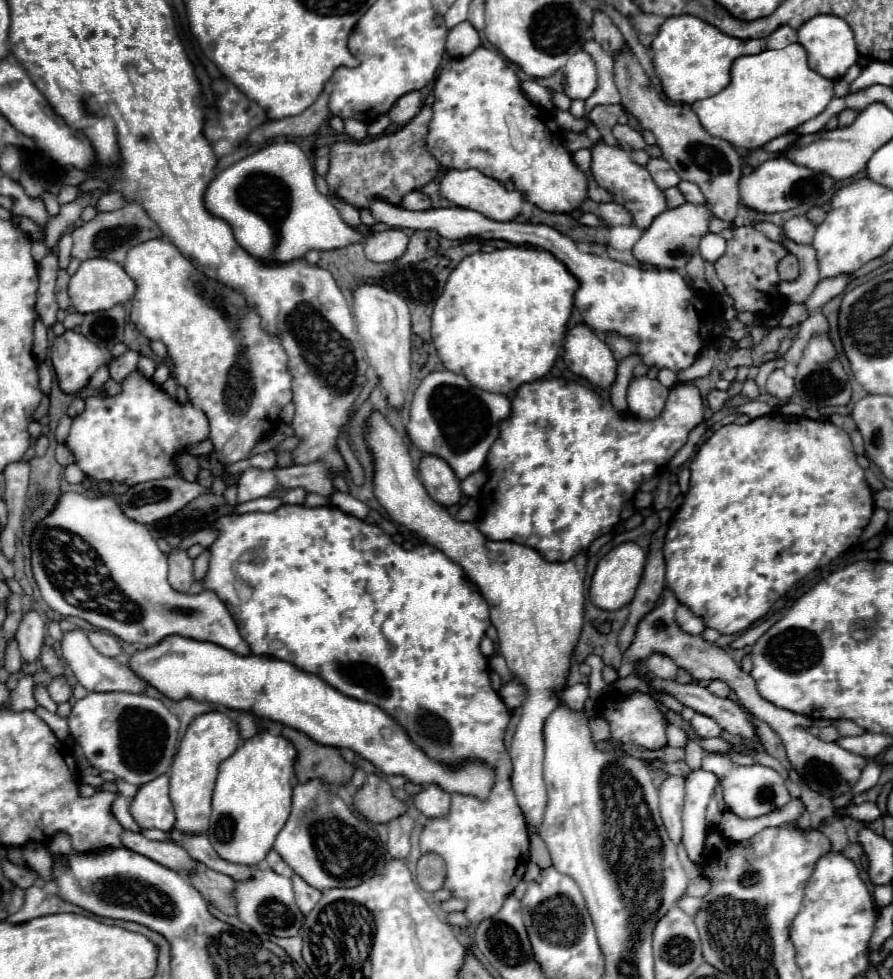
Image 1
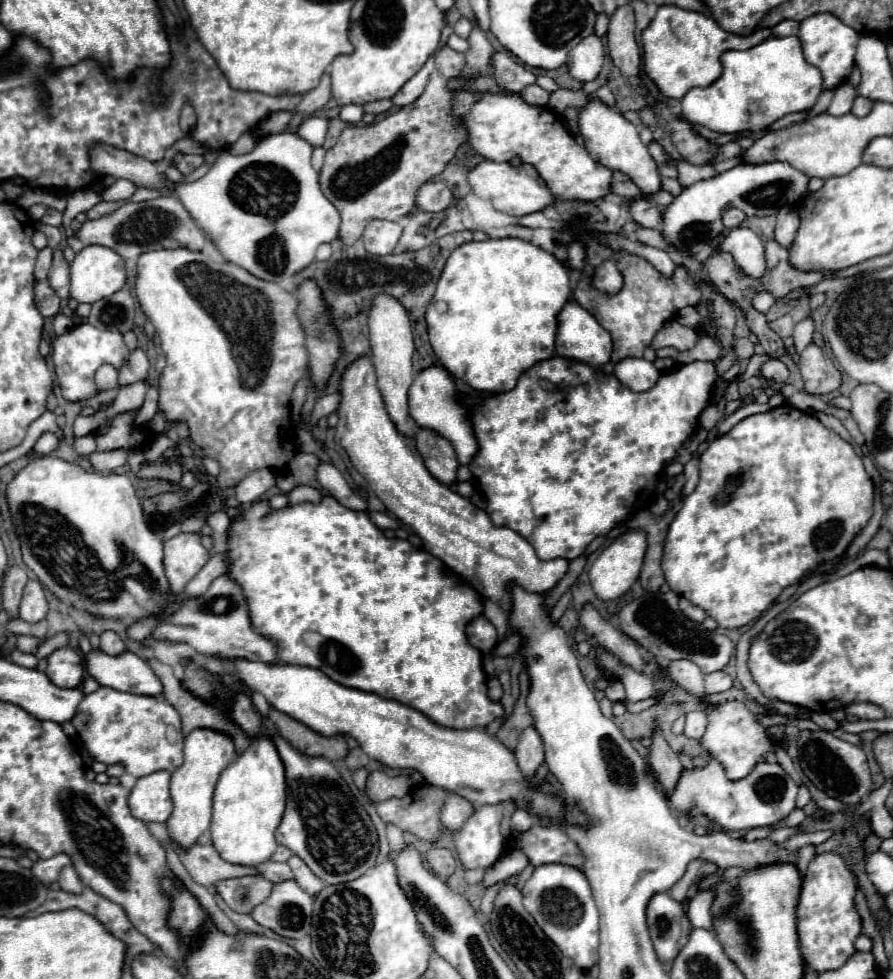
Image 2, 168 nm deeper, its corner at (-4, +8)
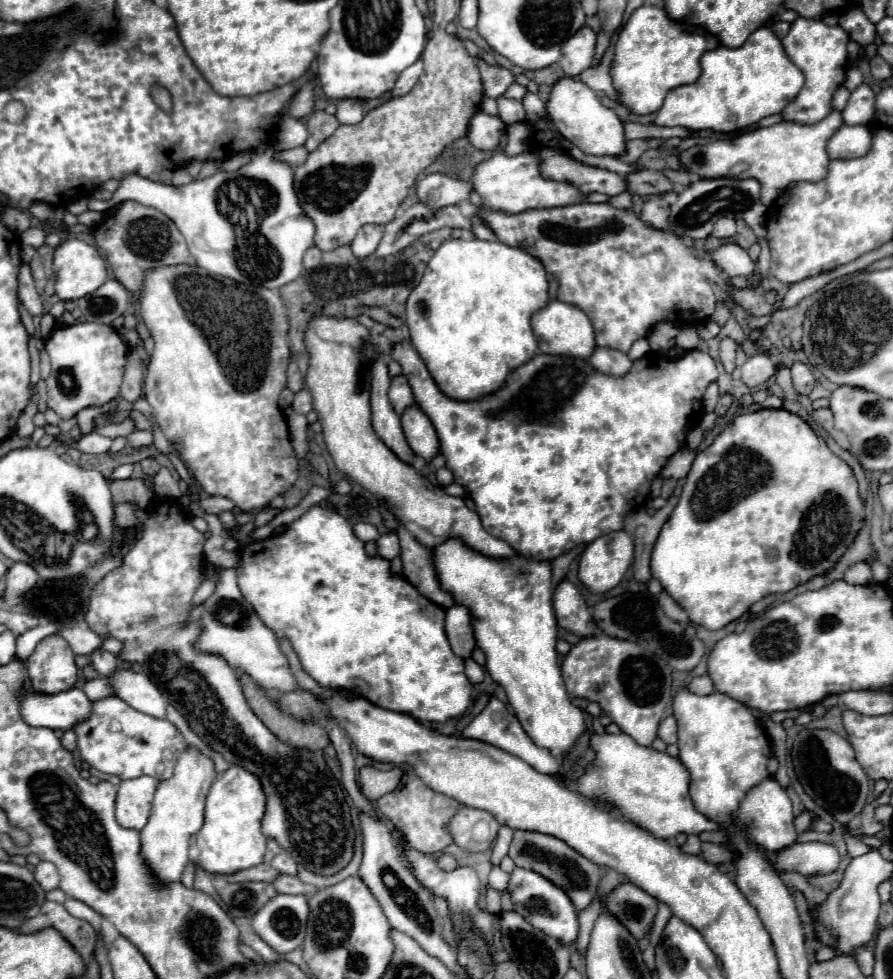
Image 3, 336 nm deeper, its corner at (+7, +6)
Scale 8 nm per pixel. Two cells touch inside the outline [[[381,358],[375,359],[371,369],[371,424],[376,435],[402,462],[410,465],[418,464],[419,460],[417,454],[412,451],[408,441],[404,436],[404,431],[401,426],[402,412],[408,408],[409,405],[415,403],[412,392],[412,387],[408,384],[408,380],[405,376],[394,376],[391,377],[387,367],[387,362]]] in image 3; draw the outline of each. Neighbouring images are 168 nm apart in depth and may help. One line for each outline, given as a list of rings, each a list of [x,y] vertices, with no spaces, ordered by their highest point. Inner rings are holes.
[[[375,359],[371,369],[371,424],[376,435],[402,462],[410,465],[418,464],[417,454],[412,451],[404,436],[400,415],[392,407],[388,389],[392,377],[387,362]]]
[[[394,376],[388,389],[388,396],[397,414],[402,415],[404,409],[415,403],[412,387],[405,376]]]

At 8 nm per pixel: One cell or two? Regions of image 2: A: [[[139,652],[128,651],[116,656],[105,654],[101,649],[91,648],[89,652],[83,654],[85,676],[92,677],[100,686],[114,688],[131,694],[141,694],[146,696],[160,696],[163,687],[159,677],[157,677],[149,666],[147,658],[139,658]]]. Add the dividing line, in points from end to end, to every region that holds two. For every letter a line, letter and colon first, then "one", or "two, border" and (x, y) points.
A: one

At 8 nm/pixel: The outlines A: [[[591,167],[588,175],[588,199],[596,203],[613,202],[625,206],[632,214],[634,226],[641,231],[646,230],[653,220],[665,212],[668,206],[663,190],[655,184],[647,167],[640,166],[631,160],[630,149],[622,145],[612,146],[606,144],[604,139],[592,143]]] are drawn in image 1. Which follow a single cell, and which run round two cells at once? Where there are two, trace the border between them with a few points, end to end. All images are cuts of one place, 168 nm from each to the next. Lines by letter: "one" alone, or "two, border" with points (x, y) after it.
A: two, border (589, 173), (611, 194), (614, 200)

